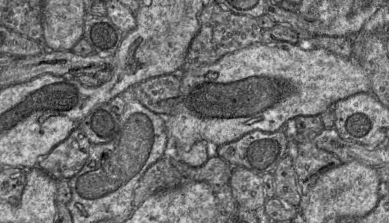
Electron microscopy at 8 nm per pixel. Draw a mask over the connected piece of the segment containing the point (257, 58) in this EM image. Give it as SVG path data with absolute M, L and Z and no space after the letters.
M285 41L274 43L260 42L251 44L245 48L222 56L219 60L212 64L204 65L185 72L182 71L180 81L180 95L178 97L177 103L171 113L167 116L164 116L167 133L167 146L164 156L177 156L177 151L186 152L198 141L207 141L219 146L235 141L241 138L243 135L254 130L261 130L269 133L282 130L288 120L297 116L320 115L330 105L335 104L340 99L344 99L361 92L371 92L371 83L368 76L359 62L353 57L344 58L324 48L304 49L298 44Z

